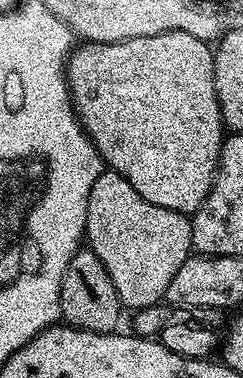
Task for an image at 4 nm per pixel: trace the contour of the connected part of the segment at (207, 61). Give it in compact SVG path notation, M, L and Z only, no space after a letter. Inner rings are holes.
M164 32L147 38L131 38L114 44L85 42L74 47L69 54L65 79L69 81L69 95L73 98L73 111L76 112L81 127L89 136L89 141L99 150L104 167L110 172L117 172L123 178L127 178L127 182L131 182L131 186L135 186L135 190L139 190L139 194L143 194L143 198L147 198L147 202L151 202L155 206L192 214L205 201L213 185L213 179L217 173L217 163L221 157L221 146L225 143L227 135L226 126L221 121L219 98L215 94L213 54L214 49L206 41L191 38L191 34L182 32Z

